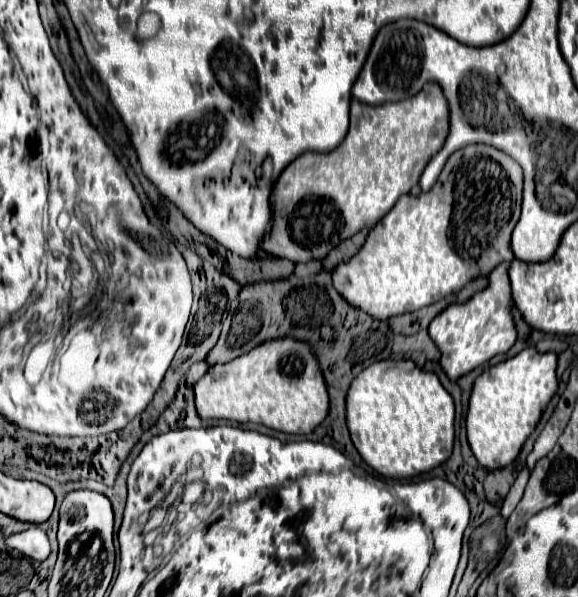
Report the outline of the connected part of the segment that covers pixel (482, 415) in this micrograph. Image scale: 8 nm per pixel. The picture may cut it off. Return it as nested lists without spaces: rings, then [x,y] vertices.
[[[526,348],[518,356],[500,362],[476,378],[466,414],[466,432],[480,466],[496,470],[516,460],[526,438],[534,432],[544,408],[558,390],[556,368],[558,354]]]

